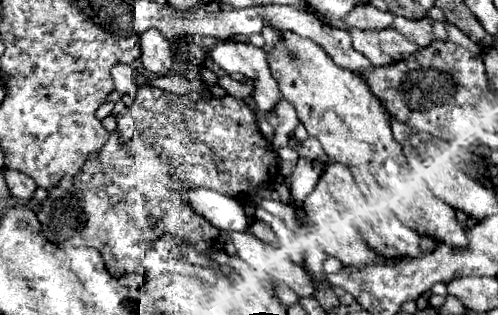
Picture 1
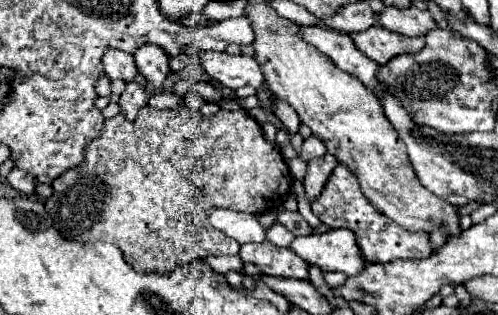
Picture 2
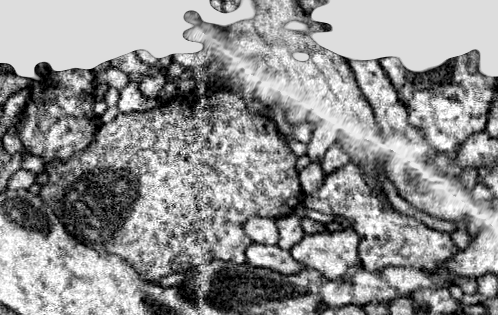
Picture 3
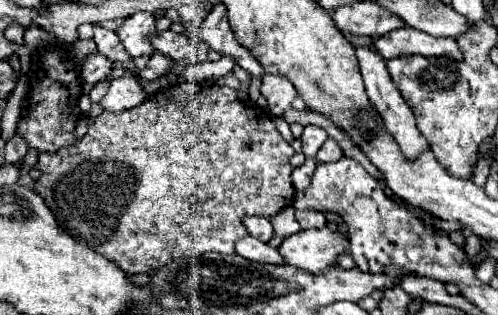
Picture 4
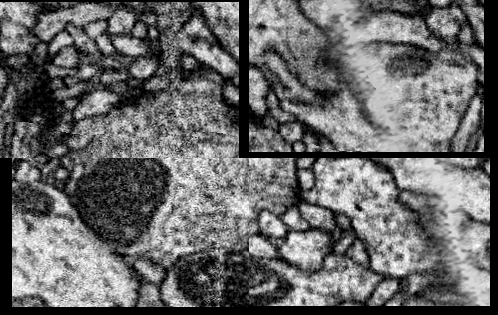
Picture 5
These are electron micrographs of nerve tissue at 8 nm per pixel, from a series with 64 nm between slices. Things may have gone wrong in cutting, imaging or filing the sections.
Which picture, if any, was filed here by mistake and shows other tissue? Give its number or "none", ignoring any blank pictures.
none

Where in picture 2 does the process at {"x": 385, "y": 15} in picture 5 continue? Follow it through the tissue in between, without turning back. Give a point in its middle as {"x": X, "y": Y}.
{"x": 381, "y": 45}

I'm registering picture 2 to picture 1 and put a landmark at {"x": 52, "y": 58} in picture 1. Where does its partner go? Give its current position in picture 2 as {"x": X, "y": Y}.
{"x": 47, "y": 57}

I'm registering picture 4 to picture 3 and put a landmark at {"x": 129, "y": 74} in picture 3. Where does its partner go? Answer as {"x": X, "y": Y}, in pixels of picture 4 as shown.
{"x": 122, "y": 70}

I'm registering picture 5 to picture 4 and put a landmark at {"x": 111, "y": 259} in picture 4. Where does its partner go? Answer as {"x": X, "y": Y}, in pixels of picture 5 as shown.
{"x": 137, "y": 258}

